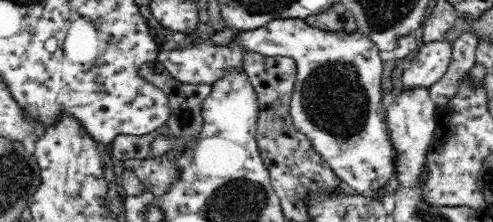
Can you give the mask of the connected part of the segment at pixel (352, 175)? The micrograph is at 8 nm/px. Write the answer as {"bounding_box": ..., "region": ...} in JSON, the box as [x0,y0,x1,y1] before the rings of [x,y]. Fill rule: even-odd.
{"bounding_box":[157,17,399,194],"region":[[[303,17],[270,20],[267,24],[264,24],[259,28],[240,31],[238,32],[238,35],[239,38],[233,39],[228,45],[223,45],[222,47],[217,47],[215,43],[208,41],[197,41],[190,47],[181,47],[172,51],[160,51],[157,59],[169,71],[169,74],[173,78],[176,78],[183,84],[211,85],[215,80],[218,80],[219,77],[225,76],[226,70],[231,66],[243,66],[242,58],[245,52],[259,52],[263,56],[288,56],[296,61],[297,67],[296,84],[290,102],[290,115],[292,116],[293,124],[296,125],[296,128],[299,129],[301,133],[304,133],[305,136],[309,137],[317,154],[320,154],[323,157],[323,160],[325,160],[325,162],[327,162],[327,164],[333,169],[333,172],[340,177],[343,184],[351,188],[351,190],[357,191],[357,193],[365,194],[365,190],[379,190],[379,188],[383,188],[391,176],[395,176],[396,178],[396,172],[399,170],[399,164],[396,164],[396,147],[392,144],[391,136],[389,136],[389,124],[387,124],[386,116],[379,114],[379,104],[381,104],[381,97],[383,96],[383,93],[381,92],[383,61],[381,61],[381,56],[379,56],[380,50],[378,49],[378,46],[368,36],[359,32],[329,32],[328,29],[313,28],[312,25],[309,25],[307,21],[303,19]]]}

